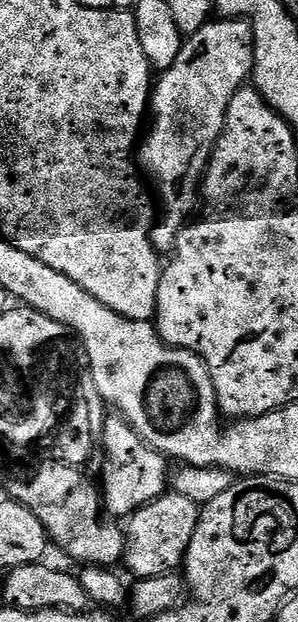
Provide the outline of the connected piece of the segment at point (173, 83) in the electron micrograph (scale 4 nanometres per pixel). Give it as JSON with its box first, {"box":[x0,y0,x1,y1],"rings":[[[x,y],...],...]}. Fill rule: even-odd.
{"box":[138,18,253,252],"rings":[[[220,18],[187,35],[178,60],[155,79],[150,117],[138,146],[138,162],[143,173],[156,181],[154,194],[162,211],[162,217],[152,227],[152,243],[157,252],[175,251],[176,238],[197,213],[204,173],[224,130],[230,100],[252,78],[253,64],[251,22],[243,18]]]}

